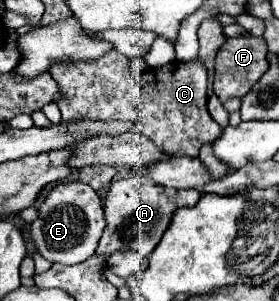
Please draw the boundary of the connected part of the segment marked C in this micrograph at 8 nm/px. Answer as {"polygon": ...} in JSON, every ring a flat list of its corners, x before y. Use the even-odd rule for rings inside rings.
{"polygon":[[109,51,95,61,83,61,77,65,57,65,51,69,51,77,59,87,59,99,55,101,61,109,61,125,91,119,91,121,129,121,135,125,137,133,149,137,163,153,173,155,187,155,197,157,199,147,205,143,215,141,221,135,221,127,211,119,207,111,207,67,199,59,191,61,173,61,163,67,155,67,155,73,149,69,133,75,129,71,131,59,119,55,117,51]]}

